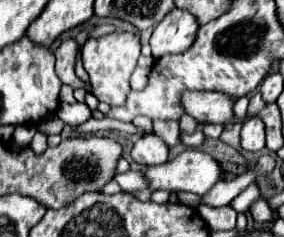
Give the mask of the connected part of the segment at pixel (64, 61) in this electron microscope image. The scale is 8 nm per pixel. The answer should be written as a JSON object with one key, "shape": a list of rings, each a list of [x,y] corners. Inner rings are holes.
{"shape":[[[63,40],[55,50],[55,72],[63,84],[69,84],[73,88],[87,88],[87,84],[81,82],[73,72],[77,52],[79,52],[79,46],[73,40]]]}

